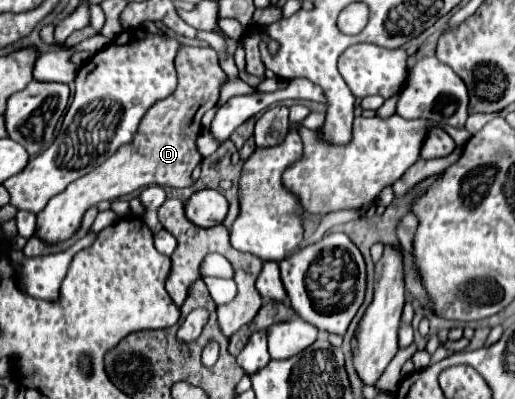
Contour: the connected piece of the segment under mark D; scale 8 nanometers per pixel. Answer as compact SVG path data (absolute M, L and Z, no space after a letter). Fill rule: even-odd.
M182 46L176 56L178 88L172 96L158 102L144 116L132 142L120 146L102 166L94 168L86 176L74 180L64 192L54 196L50 204L36 216L36 236L54 244L70 238L90 206L102 200L114 200L124 194L146 186L170 186L186 188L192 186L192 170L202 160L196 140L202 130L202 114L216 106L220 98L220 88L226 82L226 74L218 64L218 56L212 48L190 48Z

